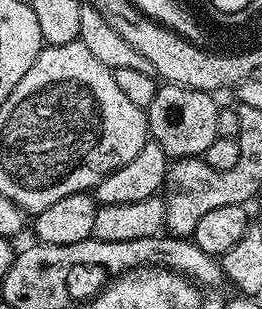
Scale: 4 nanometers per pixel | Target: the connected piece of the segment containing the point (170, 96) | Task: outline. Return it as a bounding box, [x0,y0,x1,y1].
[146,84,219,159]

